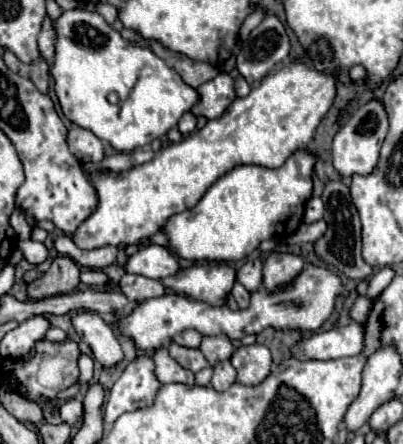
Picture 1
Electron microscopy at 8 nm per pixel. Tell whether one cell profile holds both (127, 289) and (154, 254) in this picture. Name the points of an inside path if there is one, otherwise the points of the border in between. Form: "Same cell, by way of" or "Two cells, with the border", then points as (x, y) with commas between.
Two cells, with the border (126, 272), (132, 273), (133, 275), (142, 275), (143, 277), (149, 277), (149, 279), (162, 280)

